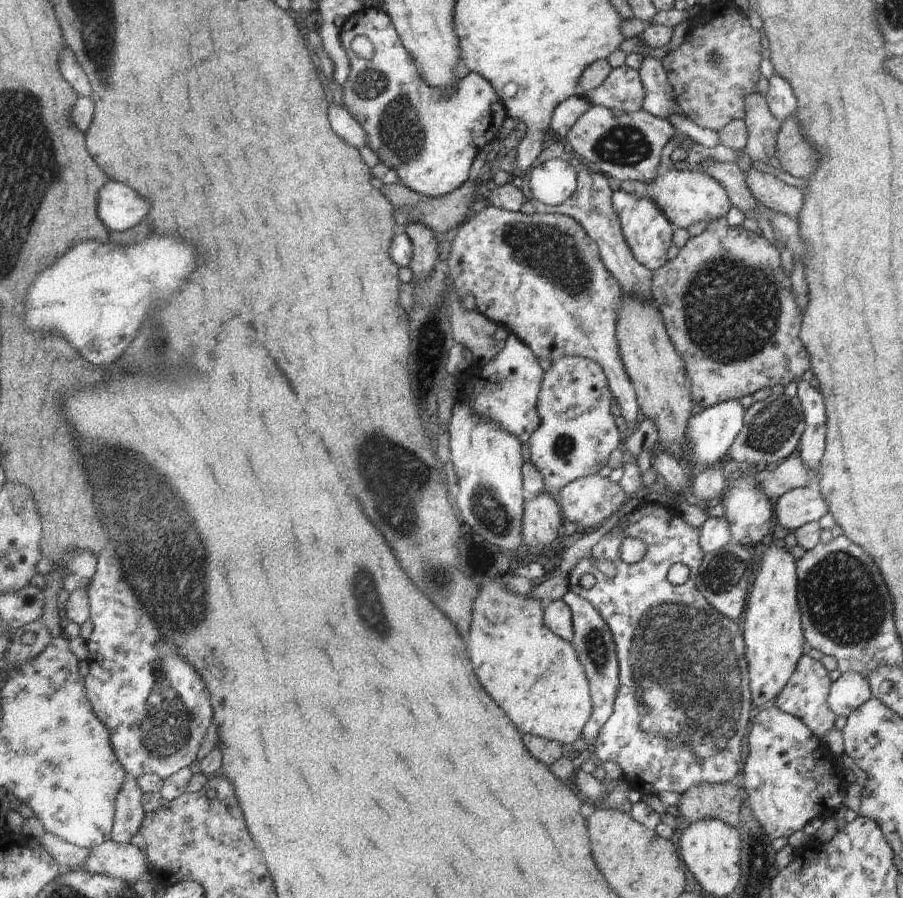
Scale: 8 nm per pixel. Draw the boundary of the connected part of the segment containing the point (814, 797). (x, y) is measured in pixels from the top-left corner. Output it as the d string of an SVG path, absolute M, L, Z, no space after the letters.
M773 704L761 708L753 719L753 726L746 738L747 753L741 765L743 770L743 790L746 794L748 809L760 826L762 833L769 839L789 838L793 832L802 830L812 819L827 820L838 810L843 802L847 783L843 779L838 756L834 756L823 746L822 739L813 734L793 715L781 712Z

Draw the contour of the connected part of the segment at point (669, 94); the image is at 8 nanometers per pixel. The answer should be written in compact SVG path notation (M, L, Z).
M649 54L642 55L644 63L638 71L648 94L644 110L656 117L667 119L667 116L673 113L673 106L677 105L672 84L661 60Z

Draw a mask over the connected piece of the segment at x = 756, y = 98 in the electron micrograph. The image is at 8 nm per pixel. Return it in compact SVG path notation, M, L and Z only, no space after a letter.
M759 93L746 98L745 110L745 118L742 118L746 126L744 154L747 154L751 161L769 164L769 158L774 156L780 122L769 112L765 97L761 97Z

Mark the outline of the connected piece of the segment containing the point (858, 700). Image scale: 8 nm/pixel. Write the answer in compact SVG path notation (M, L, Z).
M853 671L842 672L831 683L826 701L829 710L837 716L847 716L852 710L870 699L870 688L866 678Z

